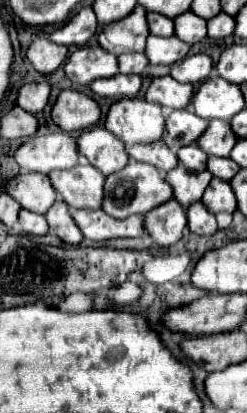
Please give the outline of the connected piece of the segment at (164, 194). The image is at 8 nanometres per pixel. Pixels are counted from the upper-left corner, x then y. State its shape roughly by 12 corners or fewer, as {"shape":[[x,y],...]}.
{"shape":[[130,161],[106,177],[102,209],[118,219],[170,201],[162,171]]}

